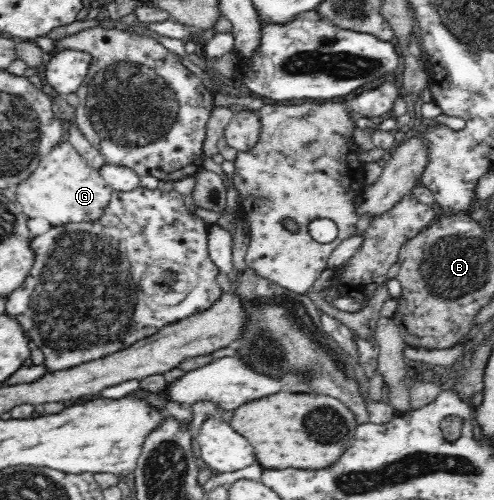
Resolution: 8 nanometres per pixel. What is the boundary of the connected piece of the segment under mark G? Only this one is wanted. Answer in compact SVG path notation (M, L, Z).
M68 141L61 142L39 163L39 167L17 187L17 201L23 213L31 219L43 217L52 226L66 223L83 223L100 220L114 191L100 175L89 166Z

